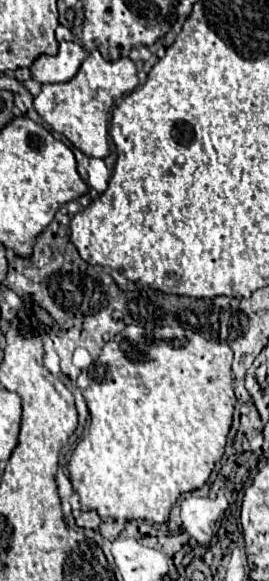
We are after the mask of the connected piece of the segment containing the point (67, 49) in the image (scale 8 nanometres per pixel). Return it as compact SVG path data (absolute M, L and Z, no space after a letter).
M62 41L58 55L40 55L30 65L32 79L38 83L70 81L80 69L86 51L74 41Z

